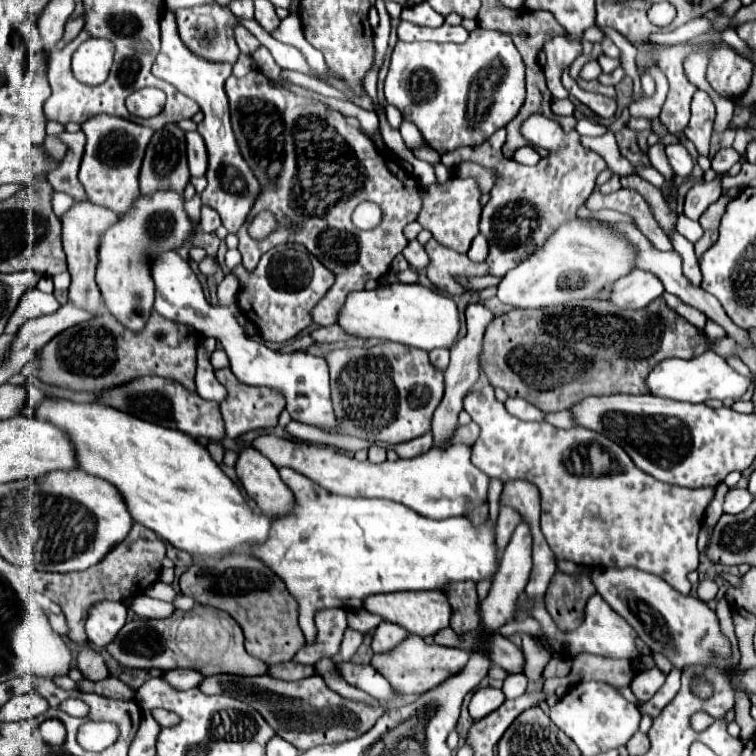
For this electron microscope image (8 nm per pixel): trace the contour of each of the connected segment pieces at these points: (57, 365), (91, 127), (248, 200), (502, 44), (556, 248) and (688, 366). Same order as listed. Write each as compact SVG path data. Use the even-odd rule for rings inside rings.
M157 311L151 313L147 325L141 331L123 327L111 313L103 313L65 329L55 335L39 353L35 361L23 367L29 377L39 377L43 383L67 387L75 391L95 391L127 383L143 375L159 375L179 381L185 389L195 391L195 367L197 367L197 345L199 331L183 323L165 319Z
M105 113L87 119L81 127L83 133L87 135L87 145L81 161L79 181L93 203L109 207L117 215L121 215L131 207L131 203L139 195L139 183L137 183L139 167L145 147L153 135L153 129Z
M167 11L161 19L161 51L153 63L153 75L175 85L181 93L191 97L199 103L205 119L199 123L197 131L205 139L207 153L209 153L209 169L207 169L207 189L201 193L201 199L205 205L213 207L219 215L223 225L229 233L237 233L239 227L247 221L247 215L251 207L255 205L255 199L259 197L259 181L255 179L255 173L251 167L247 167L247 161L243 161L243 155L239 151L235 133L231 129L231 117L229 117L229 99L225 95L225 81L231 75L233 65L229 63L211 63L207 59L201 59L193 55L185 43L179 39L175 13Z
M475 29L461 45L397 41L385 97L417 125L431 149L445 155L465 145L485 143L519 113L525 101L525 69L511 37L501 31Z
M587 219L561 225L547 243L529 255L497 285L497 299L511 307L547 307L573 299L589 299L633 269L635 249L605 227L591 227Z
M707 321L705 327L705 335L707 335L707 349L703 355L695 357L695 359L667 359L663 363L659 363L647 377L647 385L651 389L653 395L657 397L667 397L667 399L675 399L675 401L689 401L689 403L703 403L707 399L741 399L745 395L745 391L749 389L751 381L749 377L739 375L735 369L731 369L725 359L721 355L717 355L713 351L713 343L717 341L717 337L725 337L725 331L715 325L713 321Z

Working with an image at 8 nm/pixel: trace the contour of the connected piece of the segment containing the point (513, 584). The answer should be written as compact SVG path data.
M521 521L517 525L517 529L513 531L513 537L509 541L509 545L505 547L505 553L501 557L501 567L495 575L495 581L491 585L491 591L487 595L487 599L481 603L481 617L487 625L489 631L499 629L499 625L507 623L513 619L515 613L515 601L521 595L521 591L525 589L527 581L529 581L529 573L531 573L531 527L527 521Z

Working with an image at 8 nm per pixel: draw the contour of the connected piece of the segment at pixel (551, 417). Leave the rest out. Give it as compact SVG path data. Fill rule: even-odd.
M571 411L549 413L549 415L545 417L545 421L547 421L547 423L551 423L551 425L555 425L555 427L559 427L559 429L573 429L573 427L577 427L575 417L573 417L573 413L571 413Z

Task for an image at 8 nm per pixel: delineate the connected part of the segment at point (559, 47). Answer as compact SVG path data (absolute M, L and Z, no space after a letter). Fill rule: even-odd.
M553 37L547 39L543 45L543 51L547 55L545 63L545 77L547 77L547 87L555 99L565 99L567 91L561 85L561 71L563 67L571 65L575 57L579 57L583 51L581 43L571 43L567 37Z

